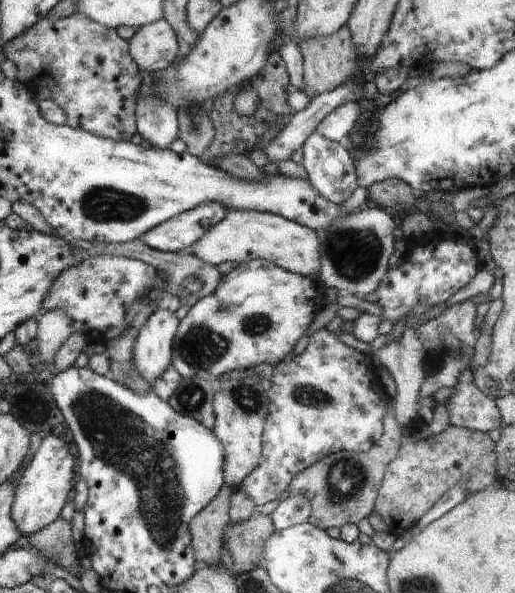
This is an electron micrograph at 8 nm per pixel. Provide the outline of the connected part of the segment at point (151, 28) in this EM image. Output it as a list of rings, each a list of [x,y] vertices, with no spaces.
[[[164,20],[136,30],[129,40],[130,56],[140,71],[154,73],[170,68],[179,53],[176,35]]]

